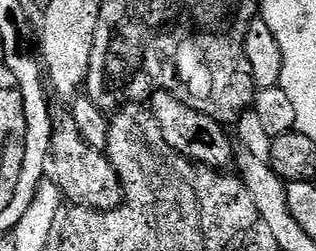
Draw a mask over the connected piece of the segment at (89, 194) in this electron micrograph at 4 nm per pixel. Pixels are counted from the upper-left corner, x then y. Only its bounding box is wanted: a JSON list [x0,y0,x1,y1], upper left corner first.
[49,105,125,210]

